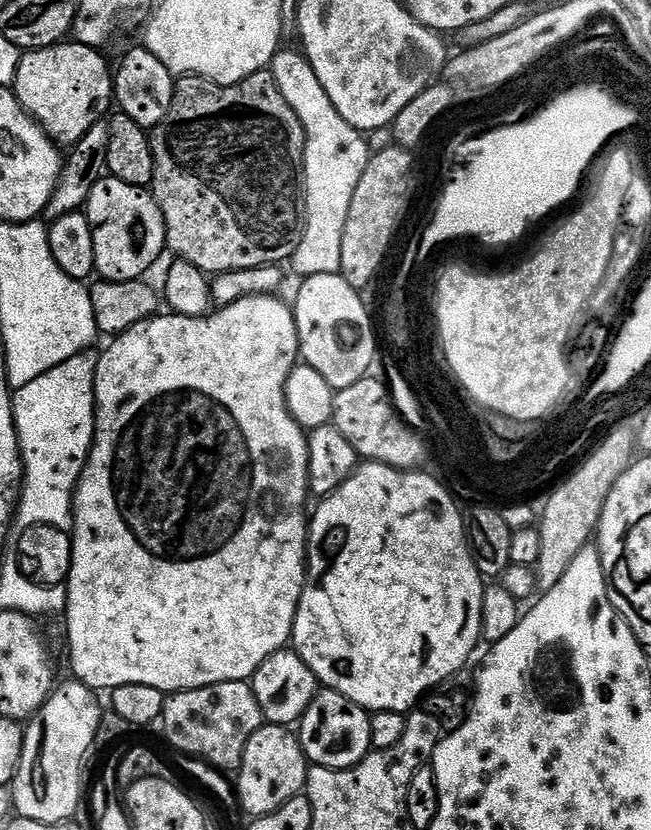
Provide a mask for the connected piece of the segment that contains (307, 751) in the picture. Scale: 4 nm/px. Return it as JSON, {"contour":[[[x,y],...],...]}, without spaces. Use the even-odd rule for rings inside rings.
{"contour":[[[328,686],[317,691],[314,702],[298,722],[298,735],[304,757],[309,765],[317,768],[353,768],[373,751],[370,742],[370,722],[368,709],[358,706],[350,698]]]}

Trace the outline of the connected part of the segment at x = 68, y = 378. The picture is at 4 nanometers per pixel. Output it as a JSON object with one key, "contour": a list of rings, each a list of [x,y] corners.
{"contour":[[[89,350],[74,354],[62,366],[56,366],[30,386],[15,389],[13,415],[16,432],[26,436],[20,448],[26,446],[60,446],[60,466],[88,467],[92,445],[97,443],[96,427],[96,371],[100,352]]]}

